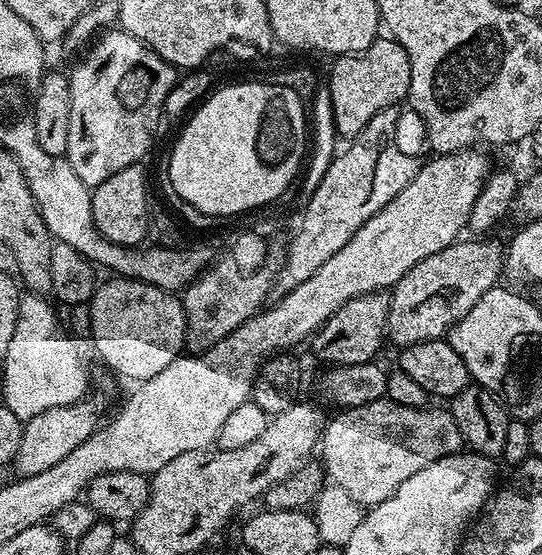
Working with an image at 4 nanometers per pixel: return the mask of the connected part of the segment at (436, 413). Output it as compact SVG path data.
M389 399L364 403L354 408L343 408L339 417L331 416L326 428L322 430L320 442L320 464L325 476L335 485L348 491L356 503L363 507L378 505L388 499L420 467L428 467L428 463L436 463L441 457L451 457L463 448L464 442L456 427L456 419L445 409L430 409L431 407L404 407Z

